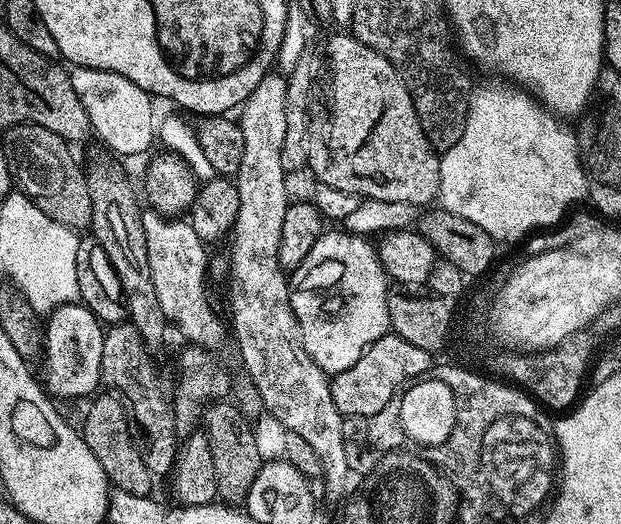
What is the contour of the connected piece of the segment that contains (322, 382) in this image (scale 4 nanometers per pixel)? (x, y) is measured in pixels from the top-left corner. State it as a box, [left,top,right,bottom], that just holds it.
[231,73,361,497]

